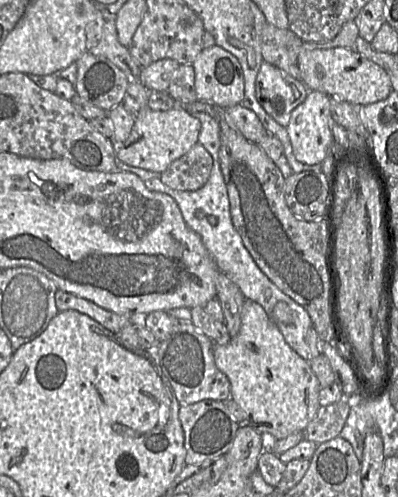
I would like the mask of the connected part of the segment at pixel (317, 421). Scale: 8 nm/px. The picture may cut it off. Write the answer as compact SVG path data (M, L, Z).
M343 394L338 401L327 406L320 406L315 417L303 431L276 440L272 452L280 455L303 440L320 444L339 436L349 415L348 401L349 396Z

